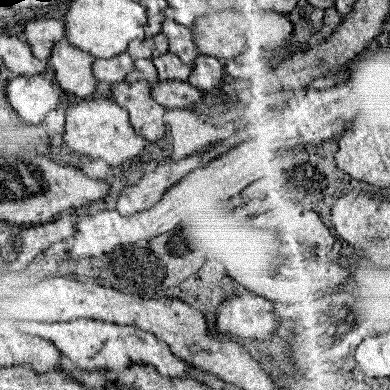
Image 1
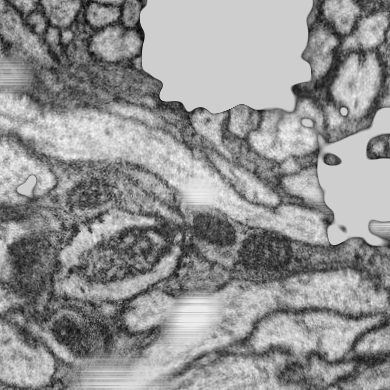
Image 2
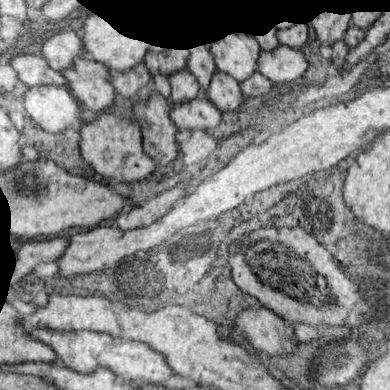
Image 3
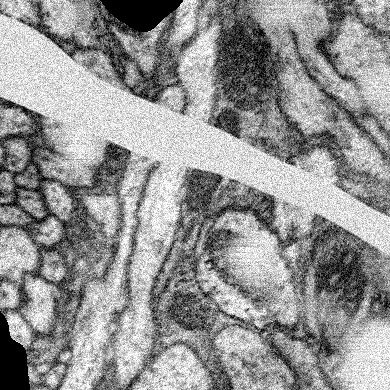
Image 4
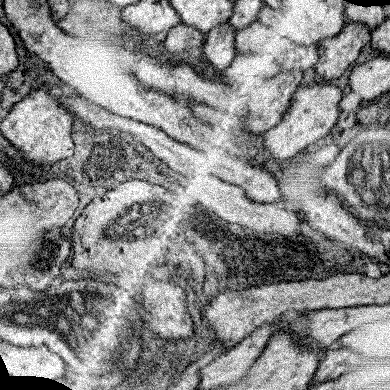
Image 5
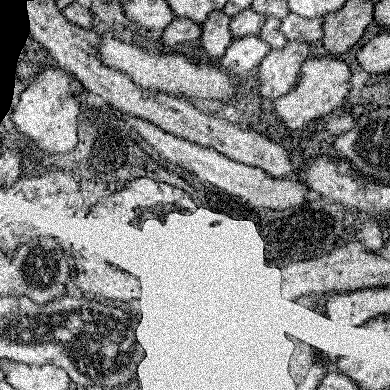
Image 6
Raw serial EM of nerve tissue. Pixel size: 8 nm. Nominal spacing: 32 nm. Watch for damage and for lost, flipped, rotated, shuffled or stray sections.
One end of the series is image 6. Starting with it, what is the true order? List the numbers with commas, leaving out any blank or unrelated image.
6, 5, 4, 1, 2, 3

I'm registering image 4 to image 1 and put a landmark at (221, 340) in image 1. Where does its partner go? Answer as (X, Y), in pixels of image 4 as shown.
(337, 151)

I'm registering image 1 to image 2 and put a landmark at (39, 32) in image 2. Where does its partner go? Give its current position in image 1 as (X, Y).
(344, 12)

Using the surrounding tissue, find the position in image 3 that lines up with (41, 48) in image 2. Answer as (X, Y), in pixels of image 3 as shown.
(350, 59)

